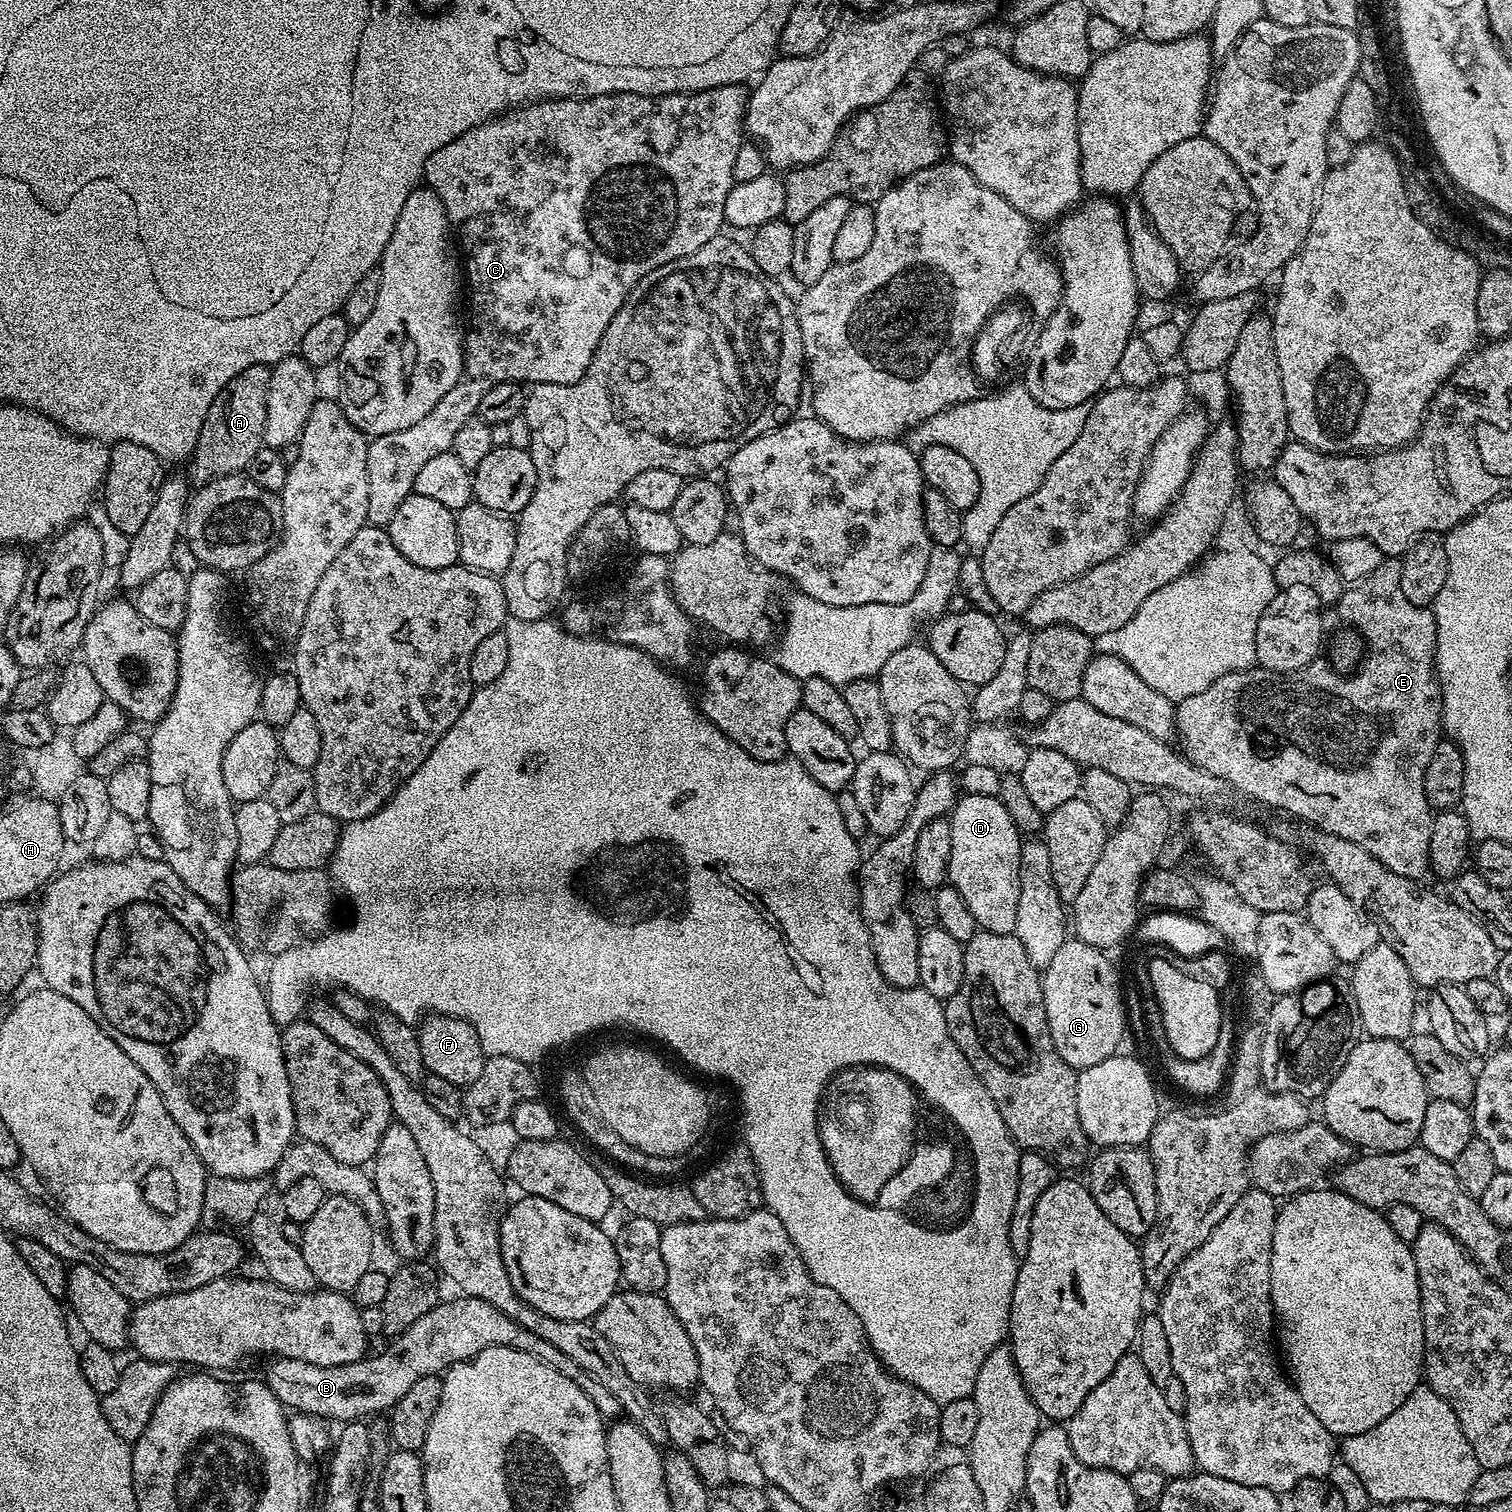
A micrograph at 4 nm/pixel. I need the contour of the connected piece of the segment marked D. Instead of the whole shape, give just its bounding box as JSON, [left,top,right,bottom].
[947,795,1022,933]

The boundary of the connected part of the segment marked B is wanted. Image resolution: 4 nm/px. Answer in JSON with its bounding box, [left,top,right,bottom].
[262,1296,622,1422]

